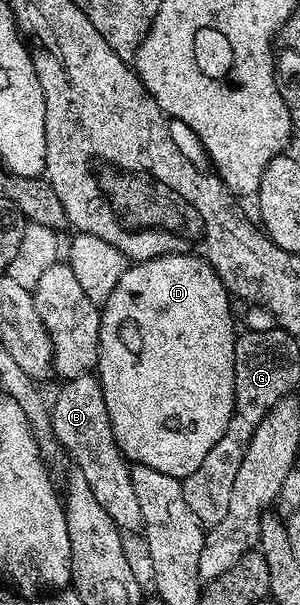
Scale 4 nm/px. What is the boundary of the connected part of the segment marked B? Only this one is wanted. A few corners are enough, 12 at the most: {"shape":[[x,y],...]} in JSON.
{"shape":[[99,378],[65,379],[52,433],[121,532],[142,508]]}

